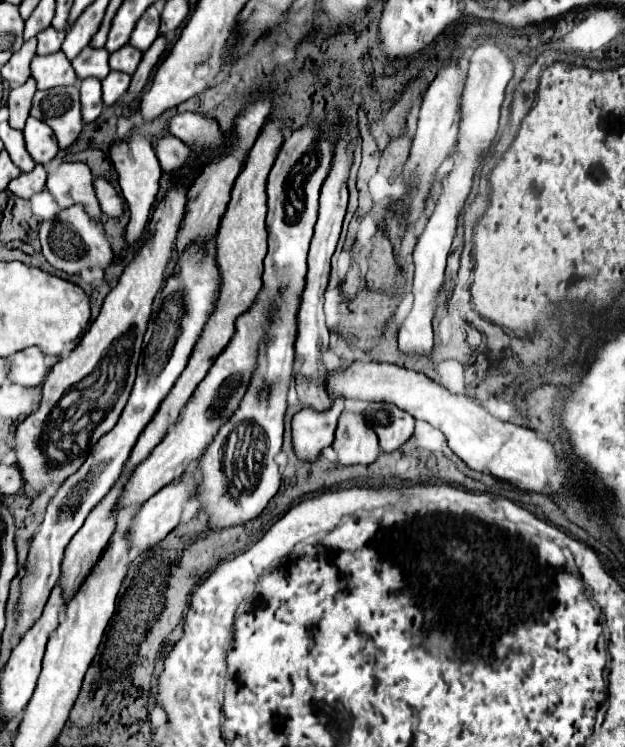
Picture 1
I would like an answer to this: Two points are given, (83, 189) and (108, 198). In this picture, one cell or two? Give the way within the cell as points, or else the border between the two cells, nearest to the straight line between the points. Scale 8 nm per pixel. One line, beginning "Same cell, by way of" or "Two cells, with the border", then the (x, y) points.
Two cells, with the border (95, 178), (95, 192), (101, 210), (104, 212), (104, 215)

